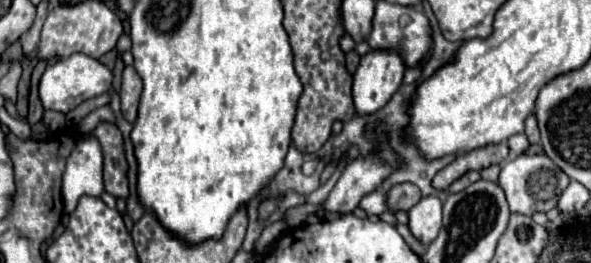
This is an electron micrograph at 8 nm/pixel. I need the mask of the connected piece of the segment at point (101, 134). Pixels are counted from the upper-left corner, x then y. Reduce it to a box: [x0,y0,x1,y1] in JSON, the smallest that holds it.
[93,122,129,198]

